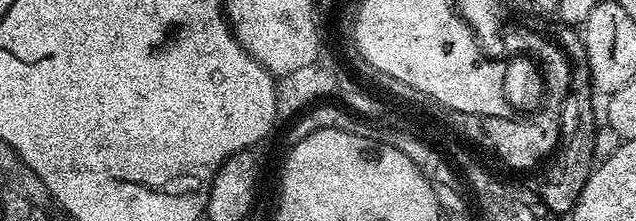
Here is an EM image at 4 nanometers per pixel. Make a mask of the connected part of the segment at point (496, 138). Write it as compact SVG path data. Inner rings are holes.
M546 39L539 44L537 42L533 50L533 59L547 79L541 107L536 111L532 111L526 118L517 118L521 120L515 120L514 115L505 118L482 117L485 135L491 143L490 151L492 153L496 152L511 168L531 168L534 164L539 163L539 165L542 165L554 153L555 146L559 142L559 111L563 105L568 85L566 83L558 84L555 80L566 81L568 79L571 61L559 49L554 39Z

